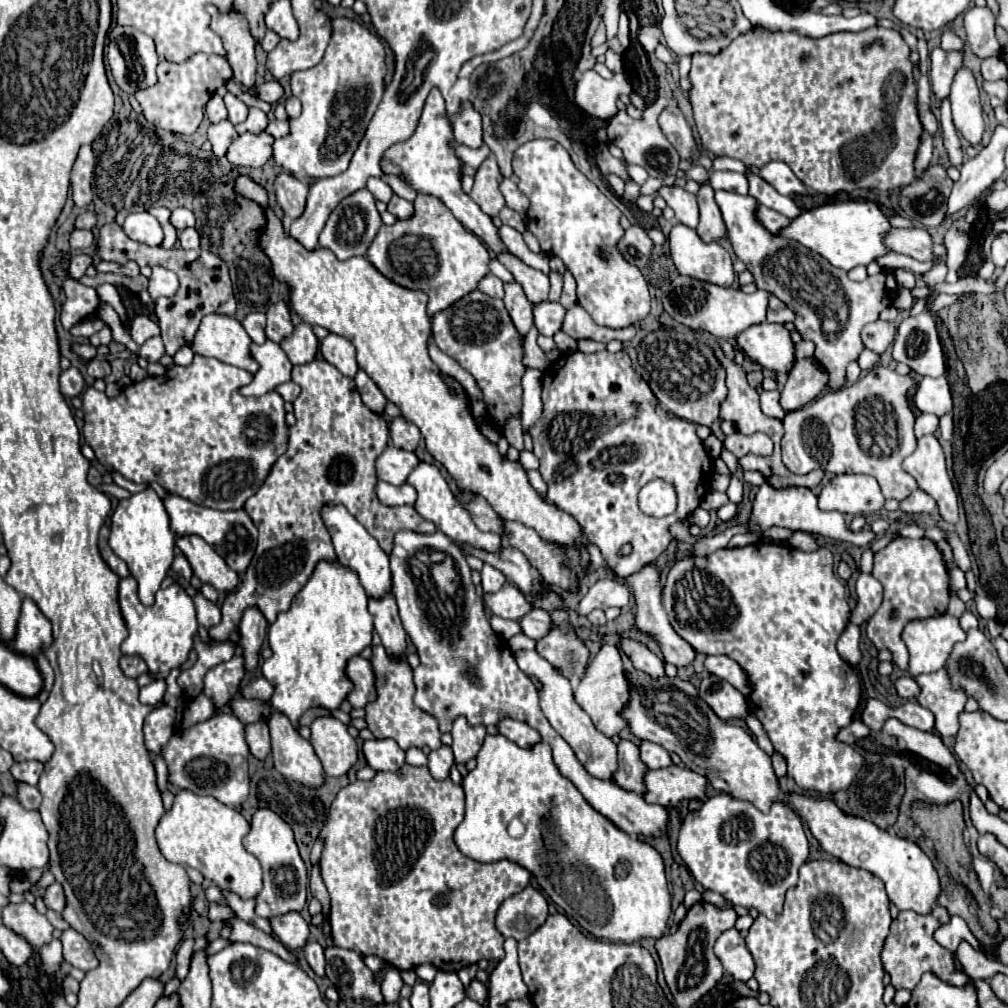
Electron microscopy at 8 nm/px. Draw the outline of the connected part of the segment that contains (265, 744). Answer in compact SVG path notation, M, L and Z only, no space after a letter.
M255 722L255 724L247 724L245 726L245 740L249 744L249 750L255 758L265 760L265 756L271 752L271 744L269 744L269 728L265 722Z

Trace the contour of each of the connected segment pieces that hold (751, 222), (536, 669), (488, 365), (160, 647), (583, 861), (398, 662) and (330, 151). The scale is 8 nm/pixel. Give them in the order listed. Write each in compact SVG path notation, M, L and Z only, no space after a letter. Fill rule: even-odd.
M717 190L715 202L723 212L723 220L729 232L729 242L737 258L743 260L747 264L747 270L751 270L751 274L755 276L757 288L775 294L795 312L793 324L803 340L811 340L815 344L815 360L829 372L829 386L831 388L843 386L847 364L857 360L857 356L863 350L863 342L861 342L863 326L877 320L879 312L889 304L893 304L897 292L897 282L893 272L883 270L875 278L867 276L867 280L863 282L853 282L849 280L845 270L839 270L835 266L823 266L823 258L815 258L815 262L807 266L805 246L799 246L799 242L787 242L775 238L769 234L769 230L765 230L763 226L759 226L759 222L755 222L755 206L757 206L755 198ZM829 306L833 306L835 320L841 326L833 342L825 338L823 332L823 318L829 316L829 312L825 314L825 310L831 310Z
M531 650L531 652L515 652L515 660L517 660L519 668L525 674L533 674L533 676L537 676L541 680L541 684L543 684L543 690L539 694L541 710L547 716L547 720L551 722L551 726L557 730L557 734L573 748L573 752L575 752L577 760L583 764L583 768L593 778L613 782L613 774L617 772L617 746L611 742L611 738L607 738L605 734L601 734L593 726L593 722L587 716L587 712L575 702L573 690L571 690L571 684L567 682L567 678L563 678L561 674L555 674L555 668L547 660L539 658L539 654L535 654L535 650Z
M479 290L469 292L449 308L431 318L433 340L449 356L453 356L477 380L487 416L495 426L503 426L505 418L519 414L521 406L521 376L523 376L523 338L515 330L503 302Z
M133 576L123 578L119 582L119 606L129 630L129 636L121 644L121 652L141 656L153 678L157 680L167 678L169 670L181 666L187 660L187 654L193 646L193 636L197 632L197 620L195 620L193 600L191 596L185 594L185 590L179 584L163 588L161 594L157 596L157 602L147 608L141 604L137 596L135 578Z
M487 734L485 736L485 742L477 754L477 766L475 770L471 770L467 776L463 776L463 790L465 790L465 800L467 800L467 810L465 810L465 820L457 826L455 830L455 844L457 848L477 860L477 862L485 862L485 864L491 864L491 862L497 862L497 860L511 860L511 862L517 862L519 866L523 866L525 870L531 872L531 876L535 878L537 886L543 888L543 892L559 906L563 908L563 912L573 918L581 928L585 928L587 932L591 932L593 936L597 938L605 938L605 940L611 940L611 942L635 942L639 938L659 938L667 926L667 918L671 914L671 896L669 896L669 886L667 886L667 876L665 876L665 862L661 858L661 854L649 846L647 842L641 842L639 838L635 836L629 836L625 834L621 828L617 828L609 818L605 818L603 814L599 814L595 808L591 808L587 804L587 800L579 794L579 790L575 790L575 786L571 786L571 782L567 782L567 778L563 778L557 770L557 766L553 764L553 758L551 758L551 748L547 742L537 742L529 748L521 748L517 746L515 742L507 740L503 734Z
M371 646L371 670L375 676L375 690L377 698L365 706L365 722L367 728L373 732L375 738L393 738L403 750L409 750L413 746L423 748L429 746L431 750L437 750L441 746L439 738L439 722L435 716L427 714L413 702L415 684L413 684L413 668L409 666L407 658L393 658L387 654L383 646Z
M331 18L331 28L333 28L331 40L329 40L323 60L313 68L299 70L289 76L291 92L293 92L293 96L297 96L301 100L303 112L301 112L301 116L289 120L289 136L275 140L273 158L279 166L293 172L295 176L301 174L301 176L309 176L309 178L327 178L327 176L337 176L343 170L347 170L349 160L361 142L369 120L373 118L375 110L379 108L383 90L385 90L387 52L385 52L383 42L375 34L371 34L365 26L361 26L359 22L355 22L351 18Z

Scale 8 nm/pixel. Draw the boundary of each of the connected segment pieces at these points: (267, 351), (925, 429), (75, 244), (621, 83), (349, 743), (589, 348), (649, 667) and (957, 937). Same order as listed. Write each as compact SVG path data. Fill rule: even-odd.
M267 340L265 344L251 344L251 356L259 364L259 370L247 386L239 388L243 396L263 396L275 390L275 386L291 380L293 364L277 342Z
M919 414L915 420L915 436L921 438L925 434L933 434L939 426L939 418L935 418L933 414Z
M73 230L71 238L69 238L71 248L79 248L79 250L91 246L93 242L95 242L95 238L93 238L93 234L89 230Z
M587 70L575 84L575 104L589 116L605 120L615 114L615 102L623 92L631 92L625 74L615 74L611 80L605 80L595 70Z
M319 716L313 720L311 746L321 760L327 776L343 776L357 760L357 744L349 736L347 726L333 716Z
M577 340L577 350L583 354L593 354L593 352L601 352L605 348L605 344L595 342L595 340Z
M621 640L621 650L631 658L633 666L645 674L649 674L651 678L663 678L665 670L663 670L663 660L657 658L651 650L647 650L643 644L635 642L635 640Z
M951 916L949 924L947 924L947 926L941 926L941 928L937 930L935 940L937 940L941 946L945 946L947 950L951 950L951 952L957 950L957 946L959 946L961 940L967 940L971 946L975 946L975 950L985 952L985 946L981 946L981 944L977 942L977 938L975 938L973 932L969 930L967 922L965 922L963 918L959 918L959 916Z

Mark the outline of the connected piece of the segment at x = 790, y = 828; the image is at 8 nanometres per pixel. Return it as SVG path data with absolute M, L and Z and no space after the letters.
M717 794L703 802L703 806L695 812L689 812L683 820L677 850L687 864L693 878L707 890L713 890L727 898L729 902L745 908L755 908L767 918L775 918L779 910L783 910L783 900L787 888L795 886L797 870L807 860L809 842L803 830L803 822L799 816L783 804L771 806L767 814L751 806L749 802L735 800L727 794Z

